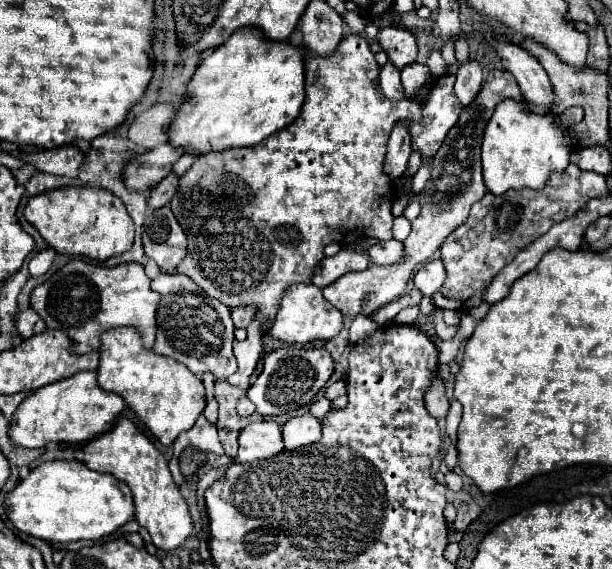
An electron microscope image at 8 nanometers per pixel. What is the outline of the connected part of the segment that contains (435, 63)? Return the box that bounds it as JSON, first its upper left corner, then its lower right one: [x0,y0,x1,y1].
[427,50,448,77]

